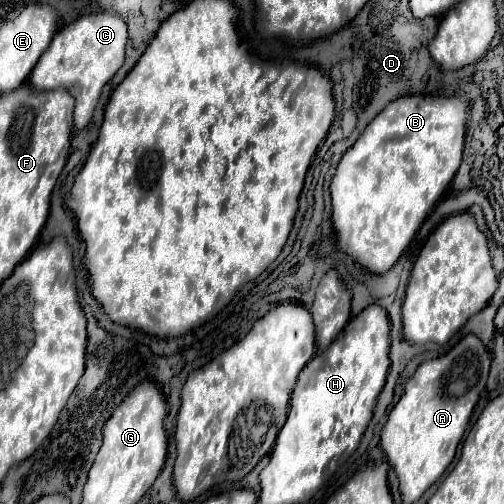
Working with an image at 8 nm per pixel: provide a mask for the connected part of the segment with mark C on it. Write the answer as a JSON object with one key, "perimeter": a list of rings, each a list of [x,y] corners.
{"perimeter":[[[96,12],[82,16],[74,20],[72,24],[58,30],[54,40],[50,42],[50,48],[42,54],[42,60],[34,66],[34,72],[30,74],[30,84],[38,90],[54,90],[54,88],[70,88],[76,108],[74,108],[74,124],[76,130],[82,130],[96,108],[96,102],[100,98],[100,92],[106,82],[112,80],[112,76],[120,70],[124,64],[124,48],[126,48],[128,32],[126,22],[110,12]]]}

